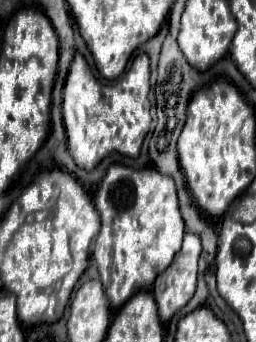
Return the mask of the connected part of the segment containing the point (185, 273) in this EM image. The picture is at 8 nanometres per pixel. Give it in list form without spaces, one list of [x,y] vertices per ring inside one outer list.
[[[185,232],[183,246],[175,254],[171,266],[163,270],[153,282],[153,294],[161,320],[169,320],[181,310],[197,288],[197,260],[201,254],[201,240],[195,232]]]

